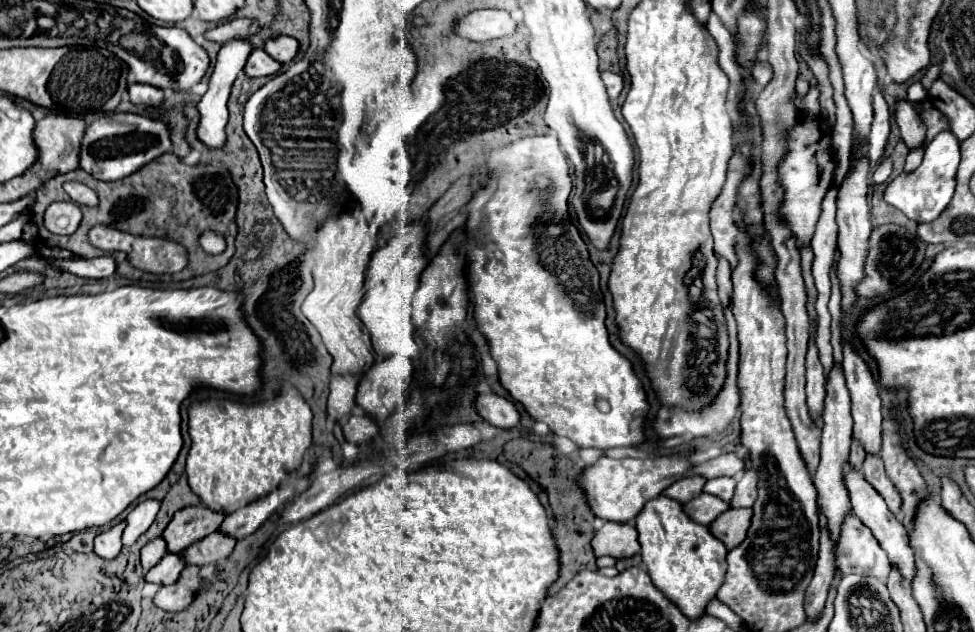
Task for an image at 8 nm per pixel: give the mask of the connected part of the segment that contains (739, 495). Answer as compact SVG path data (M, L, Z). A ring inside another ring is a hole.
M748 469L736 485L732 507L752 507L756 501L756 493L758 493L756 485L758 485L758 473L754 469Z

